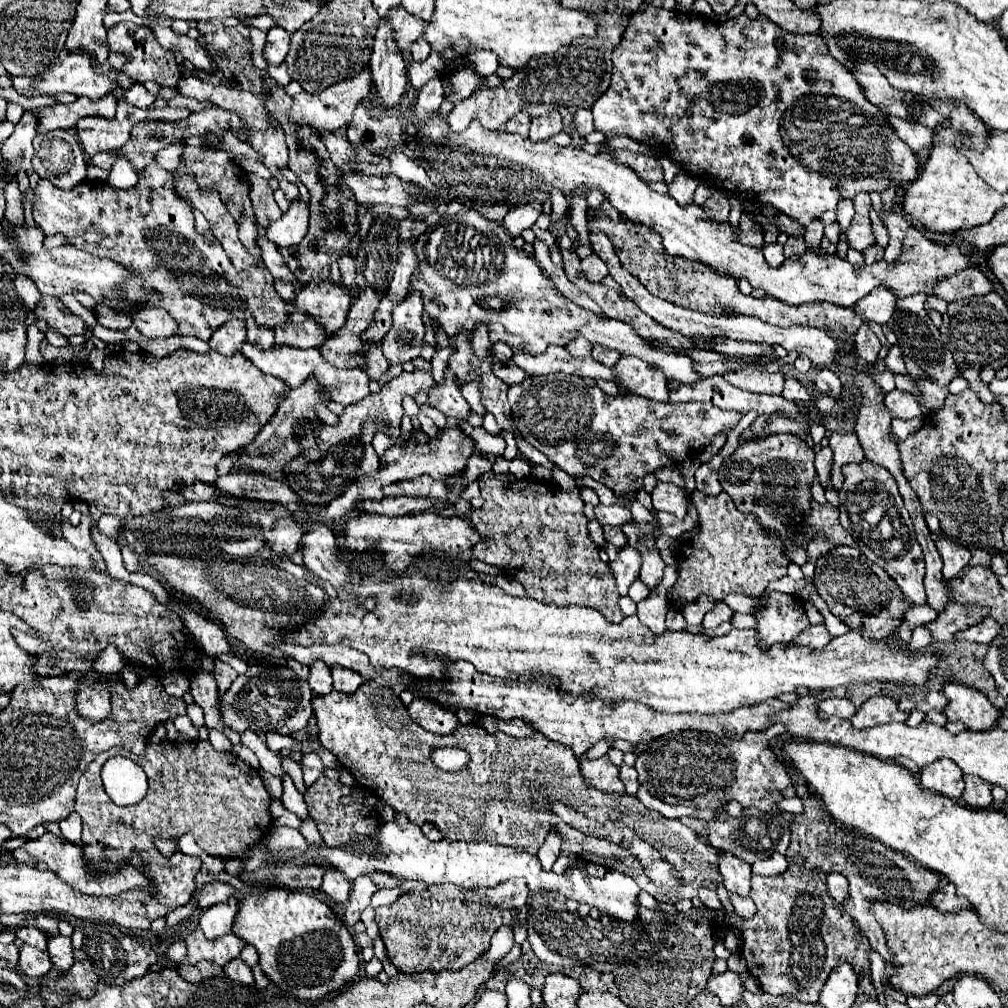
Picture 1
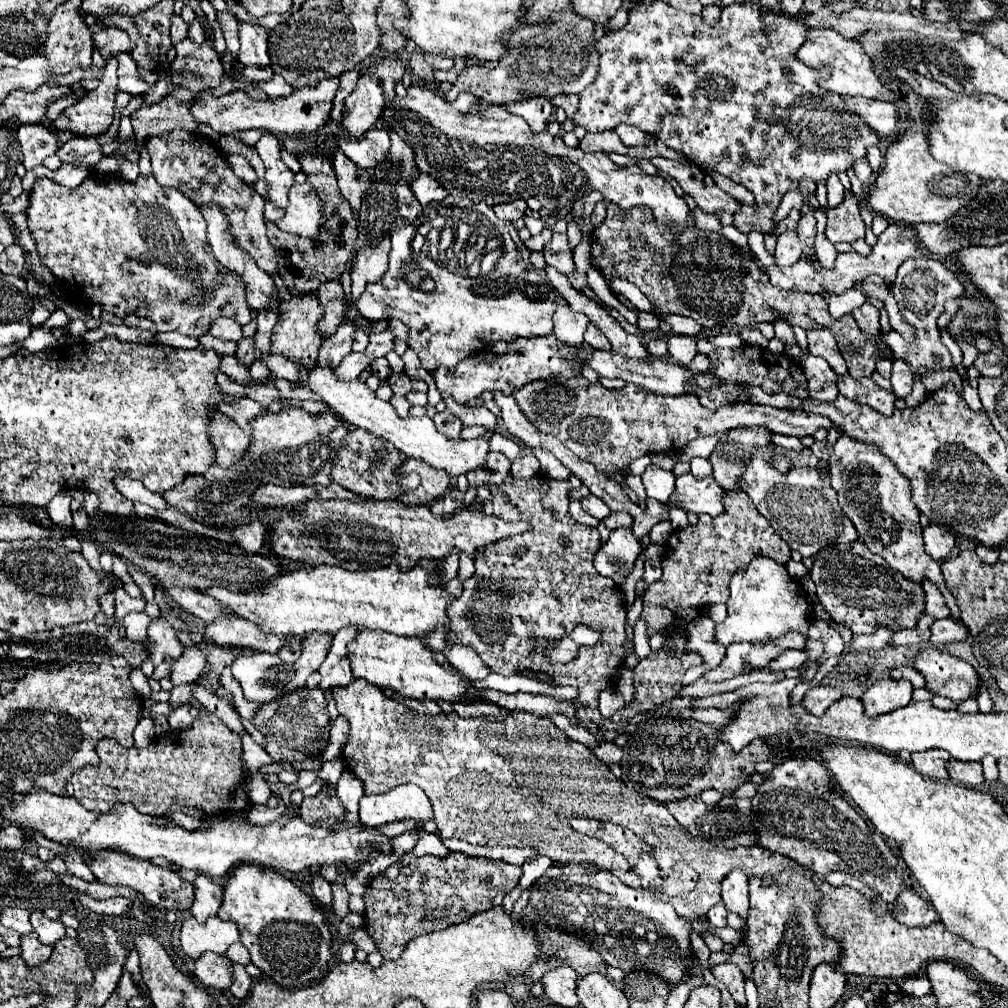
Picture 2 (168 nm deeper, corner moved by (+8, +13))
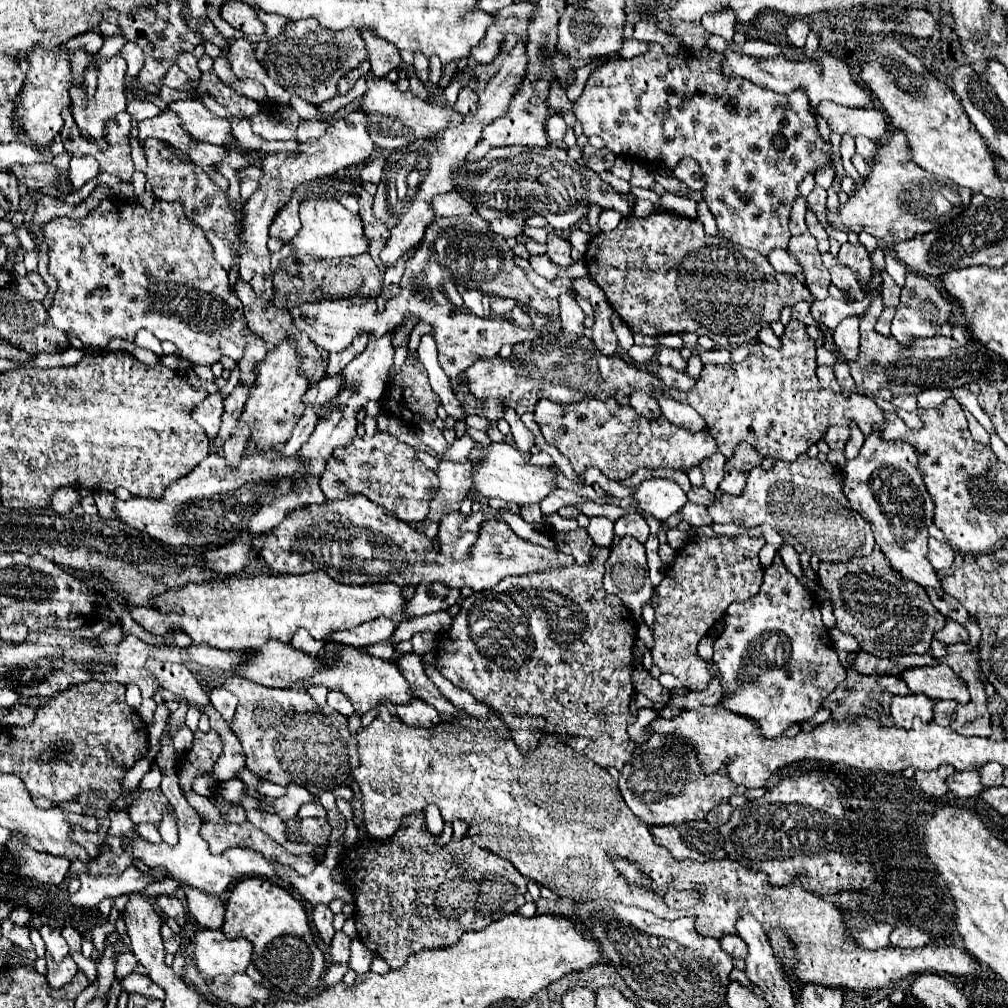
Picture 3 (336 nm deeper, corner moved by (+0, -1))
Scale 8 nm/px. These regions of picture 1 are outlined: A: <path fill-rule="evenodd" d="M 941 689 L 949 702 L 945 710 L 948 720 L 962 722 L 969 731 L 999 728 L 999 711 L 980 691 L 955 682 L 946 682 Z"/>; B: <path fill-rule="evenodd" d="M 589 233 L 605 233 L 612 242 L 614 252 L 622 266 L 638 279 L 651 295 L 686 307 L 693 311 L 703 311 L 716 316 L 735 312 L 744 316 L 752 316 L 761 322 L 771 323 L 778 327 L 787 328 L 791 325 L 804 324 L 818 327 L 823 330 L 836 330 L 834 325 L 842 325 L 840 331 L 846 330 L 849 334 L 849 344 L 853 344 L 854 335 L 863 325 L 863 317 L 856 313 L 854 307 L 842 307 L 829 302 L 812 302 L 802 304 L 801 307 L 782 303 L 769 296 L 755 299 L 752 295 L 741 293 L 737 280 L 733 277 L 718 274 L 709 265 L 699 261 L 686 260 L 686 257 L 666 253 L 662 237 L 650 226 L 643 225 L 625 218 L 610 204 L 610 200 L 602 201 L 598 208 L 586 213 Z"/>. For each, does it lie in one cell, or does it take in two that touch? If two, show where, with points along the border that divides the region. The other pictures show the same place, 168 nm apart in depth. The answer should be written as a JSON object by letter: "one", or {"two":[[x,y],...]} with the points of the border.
{"A":"one","B":"one"}

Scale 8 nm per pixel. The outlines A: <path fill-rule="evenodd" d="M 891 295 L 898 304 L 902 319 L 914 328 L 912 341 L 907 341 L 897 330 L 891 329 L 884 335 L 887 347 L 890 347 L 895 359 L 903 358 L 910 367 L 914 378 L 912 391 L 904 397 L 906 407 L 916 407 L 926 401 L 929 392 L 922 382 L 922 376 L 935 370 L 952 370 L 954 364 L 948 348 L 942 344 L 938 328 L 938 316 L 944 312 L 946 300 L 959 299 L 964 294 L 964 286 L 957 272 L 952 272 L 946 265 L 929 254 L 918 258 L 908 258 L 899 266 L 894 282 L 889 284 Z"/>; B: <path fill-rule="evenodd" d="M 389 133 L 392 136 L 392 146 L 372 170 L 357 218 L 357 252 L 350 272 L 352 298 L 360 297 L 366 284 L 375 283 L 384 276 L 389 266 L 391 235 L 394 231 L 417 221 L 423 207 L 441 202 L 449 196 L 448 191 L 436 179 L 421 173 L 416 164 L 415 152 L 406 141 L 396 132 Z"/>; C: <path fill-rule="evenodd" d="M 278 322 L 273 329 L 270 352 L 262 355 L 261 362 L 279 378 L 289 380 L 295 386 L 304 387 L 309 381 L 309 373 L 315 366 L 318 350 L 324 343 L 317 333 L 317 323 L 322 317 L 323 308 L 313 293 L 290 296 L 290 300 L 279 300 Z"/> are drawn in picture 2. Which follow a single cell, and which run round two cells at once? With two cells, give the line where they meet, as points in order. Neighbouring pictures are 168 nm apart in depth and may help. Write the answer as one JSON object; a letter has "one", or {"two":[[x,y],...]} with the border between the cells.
{"A":"one","B":{"two":[[421,173],[410,184],[410,187],[422,207]]},"C":{"two":[[269,353],[276,352],[282,354],[298,365],[298,375],[293,383]]}}

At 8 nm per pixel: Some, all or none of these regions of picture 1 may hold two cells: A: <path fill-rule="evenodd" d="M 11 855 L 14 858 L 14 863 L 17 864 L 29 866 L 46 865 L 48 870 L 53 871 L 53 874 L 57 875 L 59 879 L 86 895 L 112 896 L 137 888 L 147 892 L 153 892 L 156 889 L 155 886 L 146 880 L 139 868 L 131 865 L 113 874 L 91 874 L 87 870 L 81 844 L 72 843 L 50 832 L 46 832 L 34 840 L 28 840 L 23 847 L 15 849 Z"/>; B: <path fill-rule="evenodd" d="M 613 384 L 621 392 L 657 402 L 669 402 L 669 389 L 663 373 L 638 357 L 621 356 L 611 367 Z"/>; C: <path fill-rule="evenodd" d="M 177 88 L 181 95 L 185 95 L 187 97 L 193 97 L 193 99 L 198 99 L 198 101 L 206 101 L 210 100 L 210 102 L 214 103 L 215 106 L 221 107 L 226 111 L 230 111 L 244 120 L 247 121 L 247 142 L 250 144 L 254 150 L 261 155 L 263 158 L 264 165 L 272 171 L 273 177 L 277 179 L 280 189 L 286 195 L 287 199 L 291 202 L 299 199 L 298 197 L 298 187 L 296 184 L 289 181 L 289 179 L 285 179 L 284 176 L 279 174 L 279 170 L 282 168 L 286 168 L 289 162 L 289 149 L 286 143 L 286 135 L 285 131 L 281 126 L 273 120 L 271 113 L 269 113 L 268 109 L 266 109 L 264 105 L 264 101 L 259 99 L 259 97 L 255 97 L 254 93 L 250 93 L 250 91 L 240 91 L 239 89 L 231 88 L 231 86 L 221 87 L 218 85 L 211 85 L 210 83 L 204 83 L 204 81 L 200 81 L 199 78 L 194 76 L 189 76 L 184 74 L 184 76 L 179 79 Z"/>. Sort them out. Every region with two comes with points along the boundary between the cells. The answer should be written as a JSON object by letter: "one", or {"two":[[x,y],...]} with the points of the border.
{"A":"one","B":"one","C":"one"}

